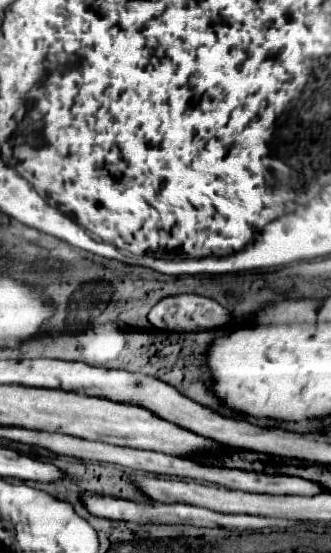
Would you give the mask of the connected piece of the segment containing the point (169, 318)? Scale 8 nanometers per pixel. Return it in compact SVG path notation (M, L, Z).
M174 295L160 299L150 315L150 323L164 331L208 331L230 321L230 313L216 301L200 295Z

